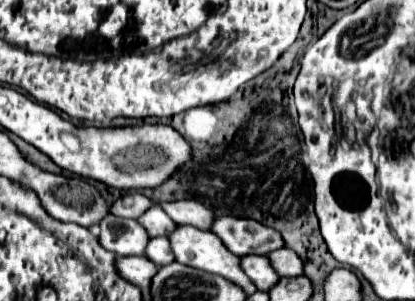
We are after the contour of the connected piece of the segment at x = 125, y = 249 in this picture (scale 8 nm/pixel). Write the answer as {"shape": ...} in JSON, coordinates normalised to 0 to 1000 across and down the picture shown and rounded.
{"shape":[[[263,711],[239,744],[239,804],[287,850],[349,850],[359,777],[330,731],[301,731]]]}

